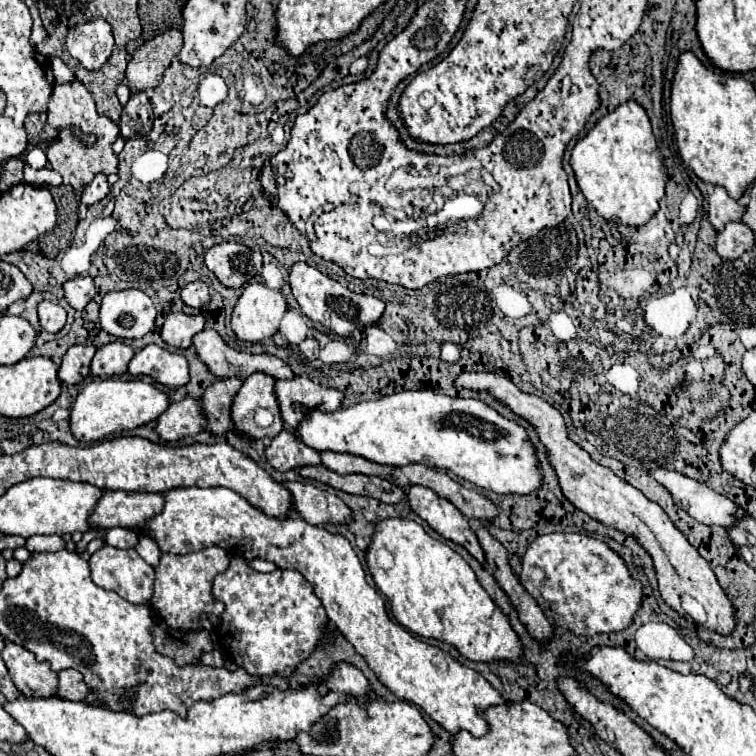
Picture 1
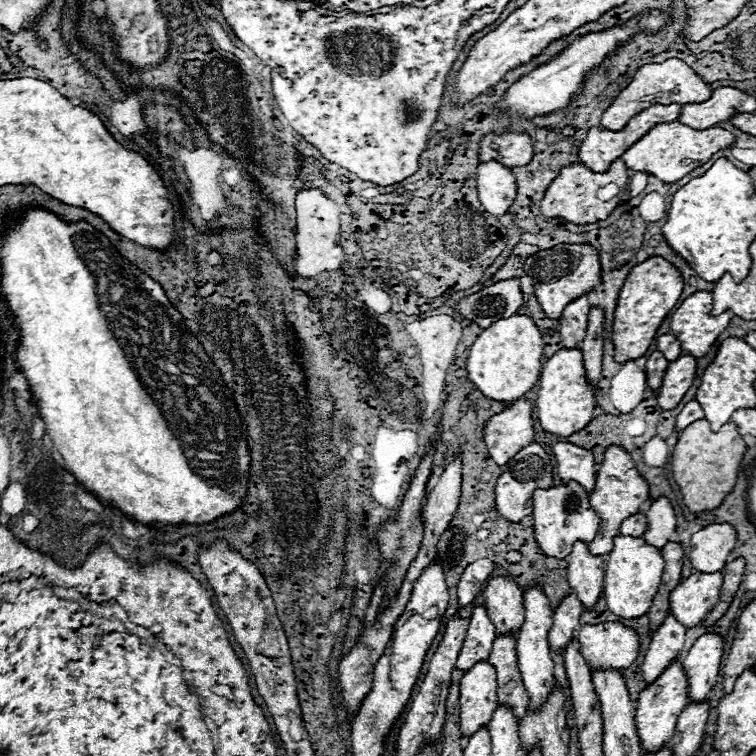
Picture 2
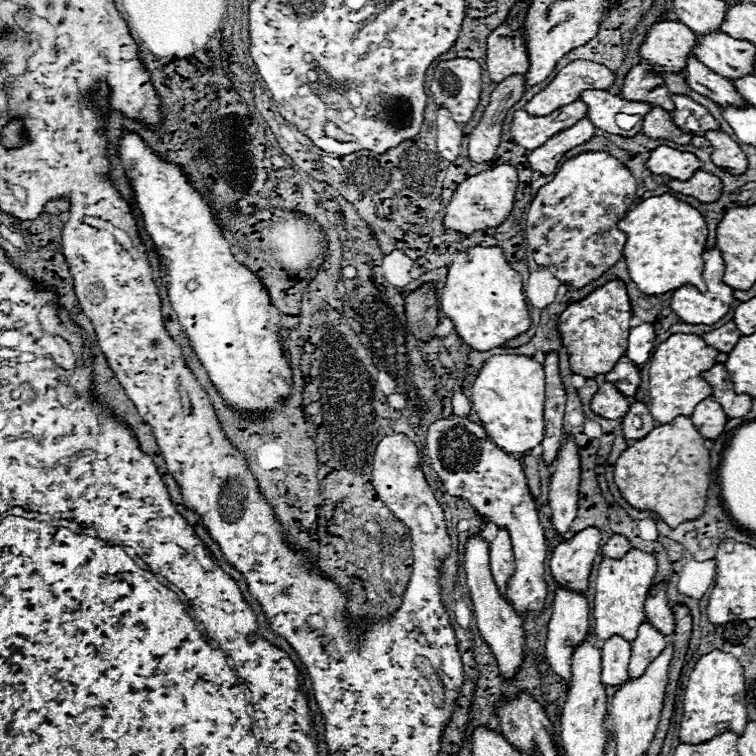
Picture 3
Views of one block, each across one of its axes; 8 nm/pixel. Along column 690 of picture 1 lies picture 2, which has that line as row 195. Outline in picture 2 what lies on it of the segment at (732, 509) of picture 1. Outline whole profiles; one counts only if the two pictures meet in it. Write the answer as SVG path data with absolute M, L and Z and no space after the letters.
M498 162L478 164L478 198L488 214L504 216L516 200L516 178Z

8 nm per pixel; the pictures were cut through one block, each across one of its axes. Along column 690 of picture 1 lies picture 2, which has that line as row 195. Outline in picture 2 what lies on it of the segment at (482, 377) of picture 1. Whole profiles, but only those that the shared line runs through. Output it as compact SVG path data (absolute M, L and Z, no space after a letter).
M618 158L618 160L608 168L608 172L604 172L604 174L592 172L592 170L586 168L584 164L566 166L566 168L560 170L560 174L556 176L556 180L554 180L554 182L550 184L550 188L546 190L544 200L542 200L542 204L540 204L540 212L542 212L544 216L548 216L548 218L560 216L560 218L564 218L564 220L568 220L568 222L572 222L572 224L590 224L590 222L606 220L606 218L614 212L614 208L618 206L620 198L612 198L612 200L608 200L608 202L602 202L602 200L596 196L596 192L598 192L602 186L610 184L610 182L616 182L620 188L624 188L626 182L628 182L628 176L630 176L630 174L628 174L628 166L624 164L622 158Z

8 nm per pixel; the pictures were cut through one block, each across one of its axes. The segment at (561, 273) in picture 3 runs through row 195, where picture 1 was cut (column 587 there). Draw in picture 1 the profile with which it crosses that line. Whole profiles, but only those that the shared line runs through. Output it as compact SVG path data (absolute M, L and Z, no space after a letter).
M576 532L538 536L522 556L520 584L538 602L544 616L554 626L566 628L576 636L594 636L600 632L620 632L628 628L642 600L642 586L638 580L630 576L624 560L614 550L610 550L602 540Z

